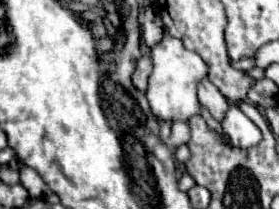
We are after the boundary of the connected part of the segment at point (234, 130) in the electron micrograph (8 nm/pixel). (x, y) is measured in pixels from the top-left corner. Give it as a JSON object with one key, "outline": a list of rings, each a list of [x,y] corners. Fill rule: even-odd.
{"outline":[[[236,105],[228,107],[228,111],[222,119],[222,129],[230,137],[234,147],[248,149],[248,147],[258,145],[260,139],[262,139],[260,129]]]}

